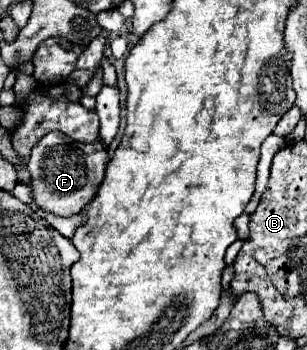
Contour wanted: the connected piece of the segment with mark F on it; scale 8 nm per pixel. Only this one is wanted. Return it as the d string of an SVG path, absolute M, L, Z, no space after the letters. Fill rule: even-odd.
M58 131L46 133L32 147L32 153L26 163L34 203L42 211L58 217L72 217L80 213L88 205L88 201L92 201L92 197L96 195L104 179L106 163L108 163L108 149L100 139L96 139L94 143L80 143Z

